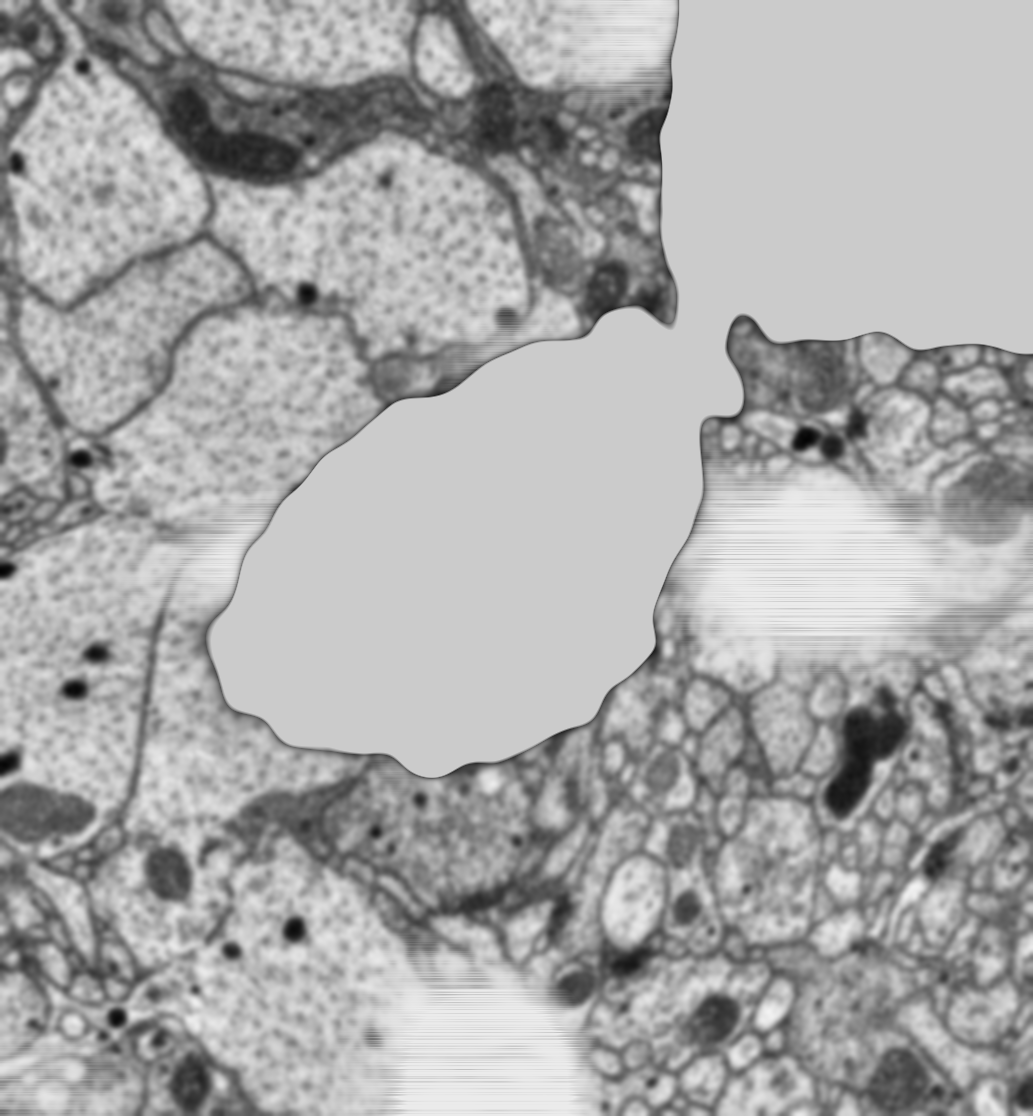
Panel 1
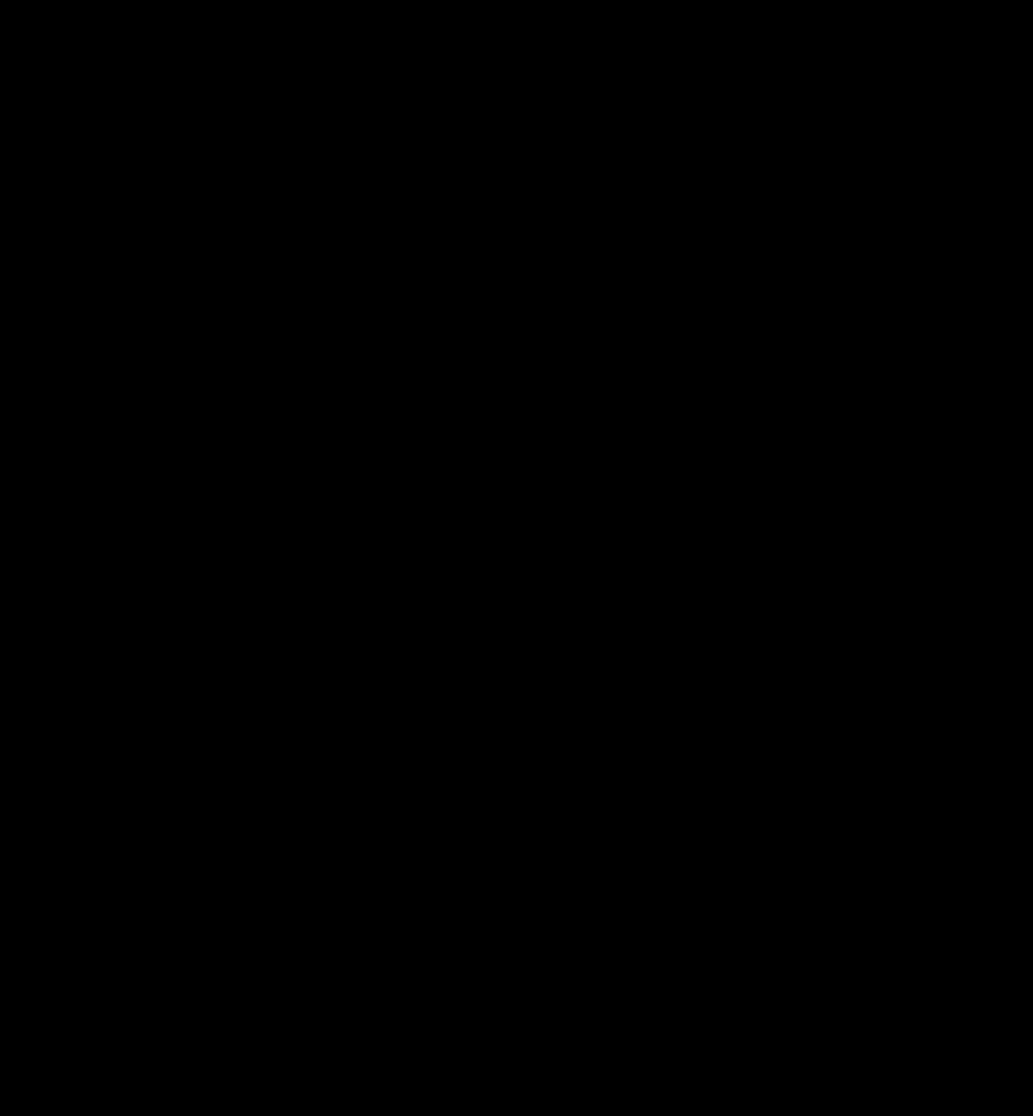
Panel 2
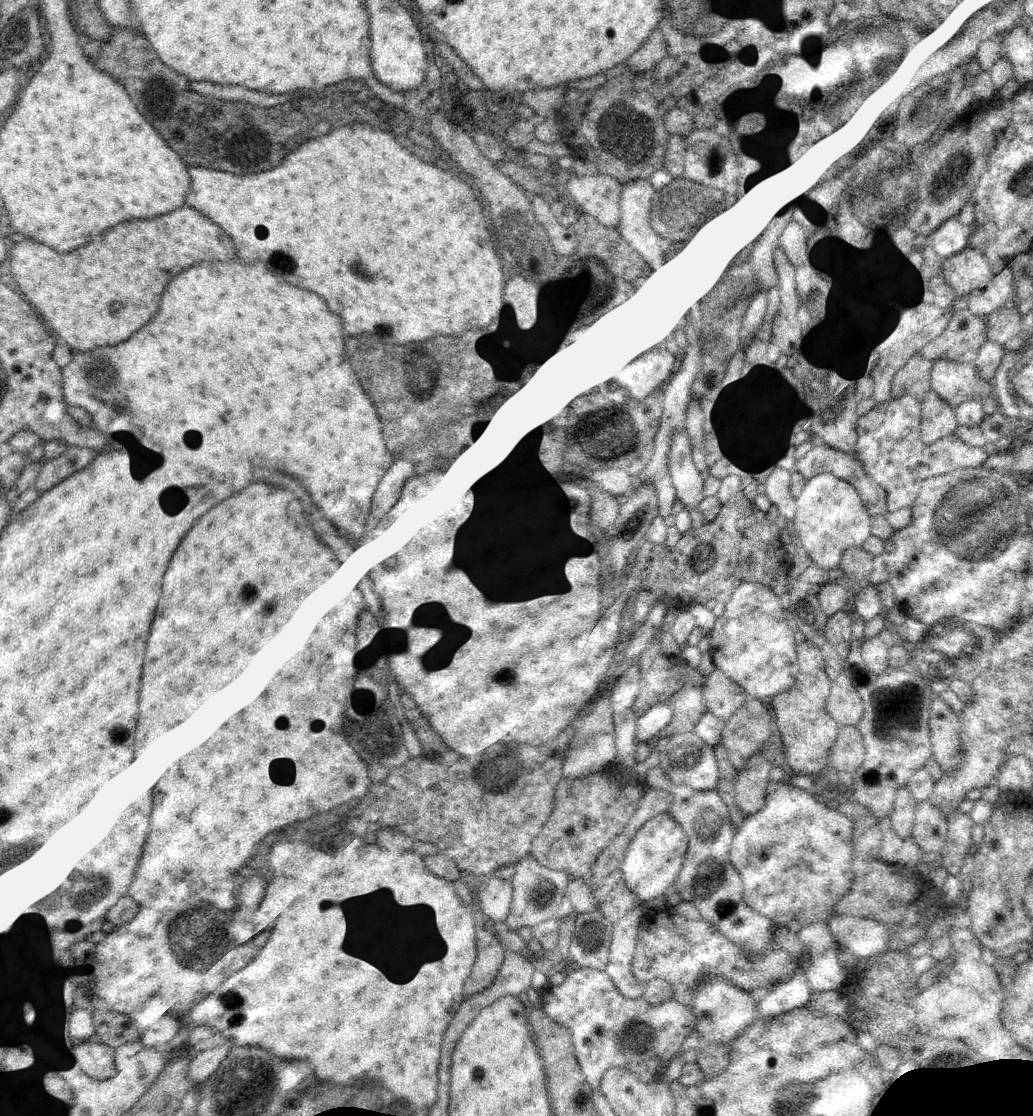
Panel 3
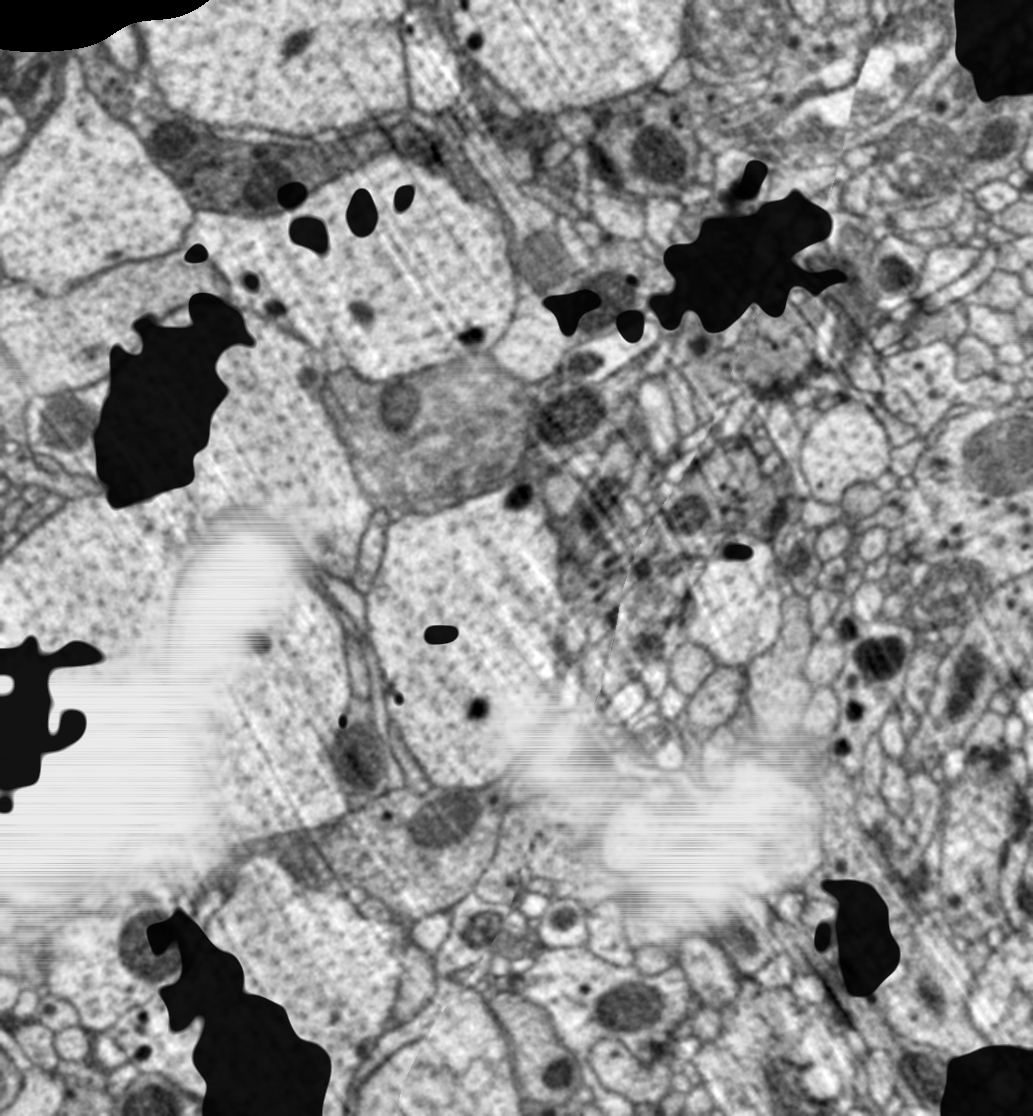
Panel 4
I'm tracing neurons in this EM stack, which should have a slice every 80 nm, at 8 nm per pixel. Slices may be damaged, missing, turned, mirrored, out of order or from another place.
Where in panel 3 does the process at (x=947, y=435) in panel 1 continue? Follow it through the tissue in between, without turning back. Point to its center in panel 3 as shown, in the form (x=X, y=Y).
(x=938, y=420)

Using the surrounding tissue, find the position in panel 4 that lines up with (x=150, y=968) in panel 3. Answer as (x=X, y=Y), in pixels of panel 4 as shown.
(x=102, y=963)

